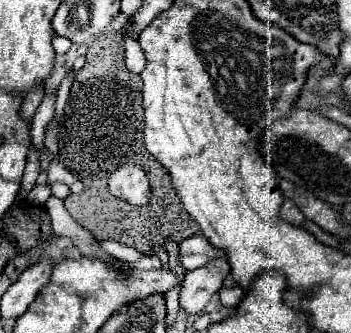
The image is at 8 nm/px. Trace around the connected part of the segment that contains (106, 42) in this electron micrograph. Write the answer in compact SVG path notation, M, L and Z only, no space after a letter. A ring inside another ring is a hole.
M106 33L98 37L86 51L86 65L76 71L76 79L68 97L68 103L64 107L64 117L60 123L60 135L58 135L58 159L60 163L74 173L82 183L84 191L80 195L66 197L66 209L68 213L84 227L88 229L98 241L102 239L114 239L124 245L136 247L138 251L152 255L150 243L164 243L166 237L176 239L178 243L186 237L198 235L200 227L198 223L186 213L186 209L180 203L180 197L172 185L172 177L164 165L156 161L154 155L144 145L144 109L142 109L142 79L140 75L134 75L124 65L124 45L122 45L122 33ZM134 163L144 169L144 173L150 179L152 185L152 199L144 207L134 207L122 199L116 199L108 191L108 177L122 165Z

